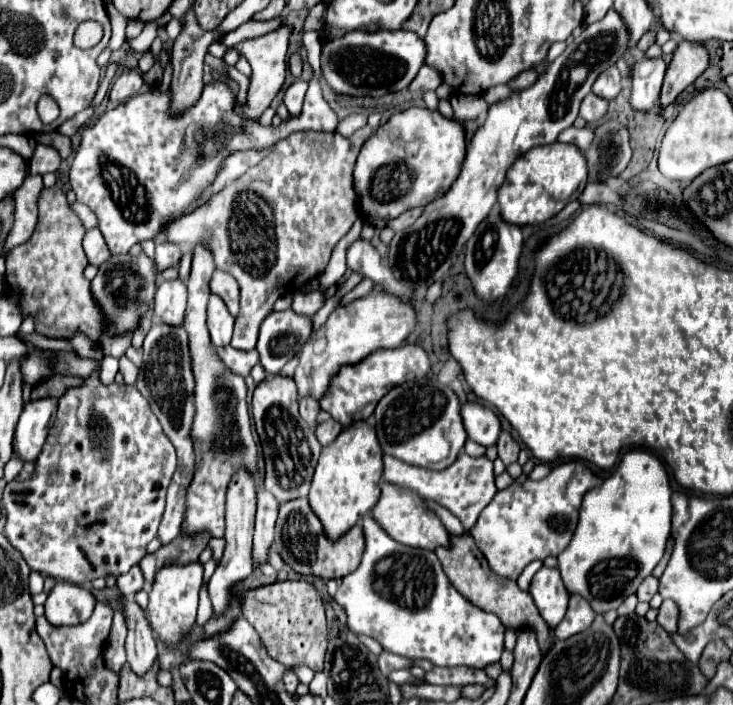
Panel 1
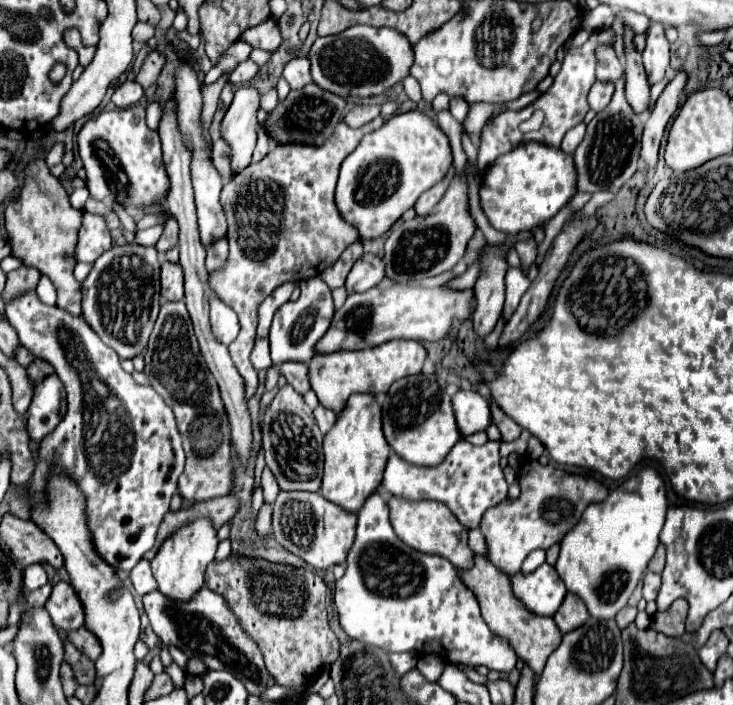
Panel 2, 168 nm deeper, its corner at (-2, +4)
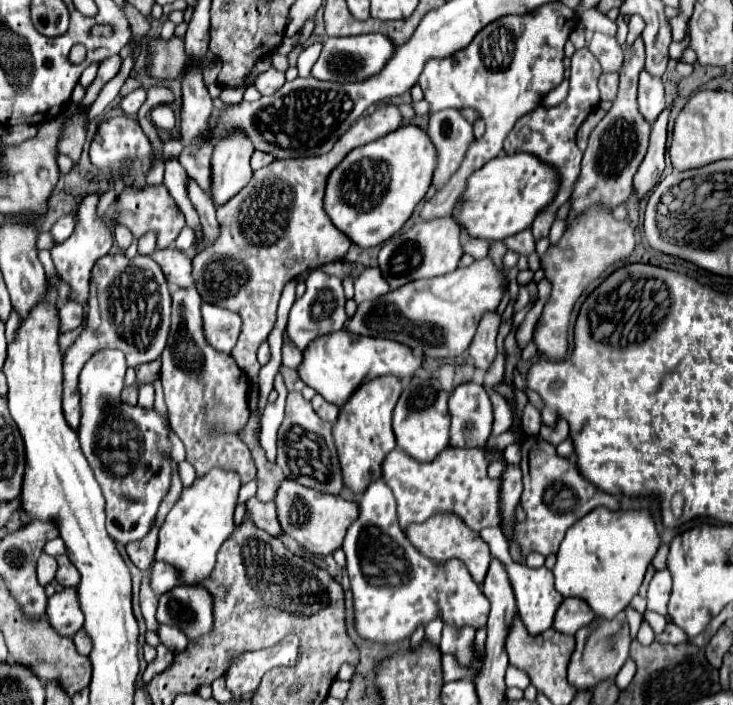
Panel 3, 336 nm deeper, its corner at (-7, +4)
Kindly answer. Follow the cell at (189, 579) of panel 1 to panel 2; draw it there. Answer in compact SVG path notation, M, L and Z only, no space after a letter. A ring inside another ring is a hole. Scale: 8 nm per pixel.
M196 519L182 525L172 537L164 541L158 555L152 559L152 575L158 583L158 591L172 601L190 601L204 585L204 571L214 559L218 547L216 531L208 519Z

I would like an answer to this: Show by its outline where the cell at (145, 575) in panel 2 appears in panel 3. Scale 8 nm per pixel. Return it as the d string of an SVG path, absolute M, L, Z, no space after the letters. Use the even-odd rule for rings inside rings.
M155 563L153 577L151 577L153 591L157 595L163 595L177 585L181 585L181 573L177 569L173 569L173 565L169 565L169 563Z

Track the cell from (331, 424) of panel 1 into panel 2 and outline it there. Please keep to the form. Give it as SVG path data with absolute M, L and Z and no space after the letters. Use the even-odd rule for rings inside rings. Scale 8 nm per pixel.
M318 405L316 409L314 409L314 417L316 417L316 423L318 423L318 427L320 427L320 431L326 435L332 427L334 427L334 423L336 423L336 413L334 411L330 411L330 409L326 409L326 407L322 407L322 405Z

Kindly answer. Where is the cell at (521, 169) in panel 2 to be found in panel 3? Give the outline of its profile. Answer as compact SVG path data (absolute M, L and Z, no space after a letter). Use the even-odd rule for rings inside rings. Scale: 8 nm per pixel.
M529 153L499 155L467 179L455 219L469 237L501 241L523 231L525 227L531 227L537 211L549 205L557 193L557 187L557 171L549 169L549 165L543 165L543 161L537 157Z

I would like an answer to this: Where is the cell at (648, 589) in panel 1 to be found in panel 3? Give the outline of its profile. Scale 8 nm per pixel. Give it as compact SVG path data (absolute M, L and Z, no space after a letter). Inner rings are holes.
M669 569L657 571L651 585L649 585L649 593L647 593L647 609L649 611L657 611L661 613L669 623L673 623L669 611L667 611L667 603L669 603L669 595L671 595L671 573Z

